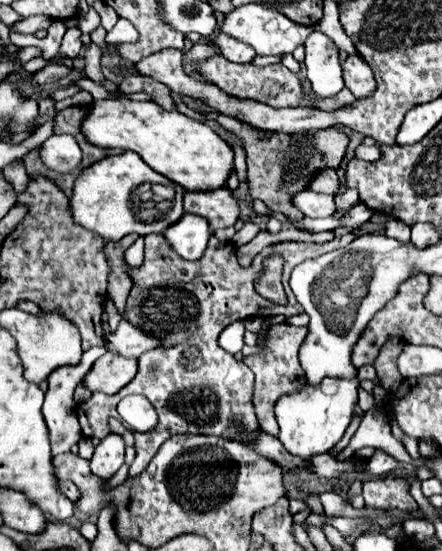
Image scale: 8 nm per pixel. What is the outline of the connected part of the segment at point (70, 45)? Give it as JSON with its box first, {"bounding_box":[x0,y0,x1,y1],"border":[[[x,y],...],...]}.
{"bounding_box":[51,28,83,64],"border":[[[67,28],[65,36],[63,36],[63,42],[61,42],[61,48],[59,52],[51,58],[51,62],[55,64],[63,64],[65,58],[77,58],[79,52],[83,48],[83,42],[81,42],[81,30],[79,28]]]}

